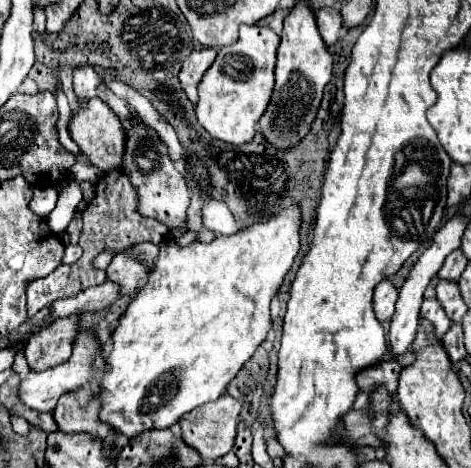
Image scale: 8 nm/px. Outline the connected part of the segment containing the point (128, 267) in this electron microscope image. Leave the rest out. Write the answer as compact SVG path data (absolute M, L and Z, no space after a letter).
M118 253L112 263L106 267L106 279L120 285L122 295L130 295L138 287L138 279L146 277L148 269L140 261L132 259L130 255Z

